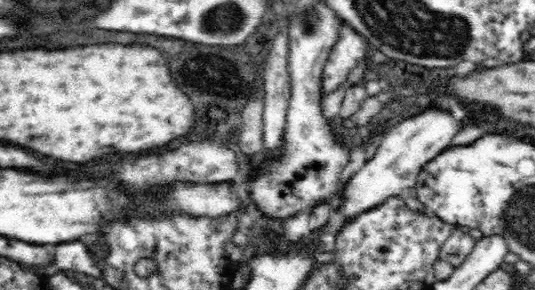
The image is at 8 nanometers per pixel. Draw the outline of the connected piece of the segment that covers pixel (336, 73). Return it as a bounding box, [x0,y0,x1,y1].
[322,23,366,96]

